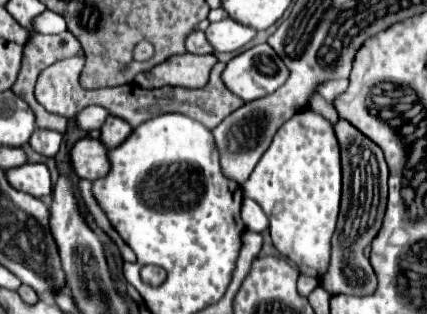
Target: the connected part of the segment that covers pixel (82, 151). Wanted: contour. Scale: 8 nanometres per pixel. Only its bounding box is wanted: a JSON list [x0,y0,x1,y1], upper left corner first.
[71,137,111,179]

